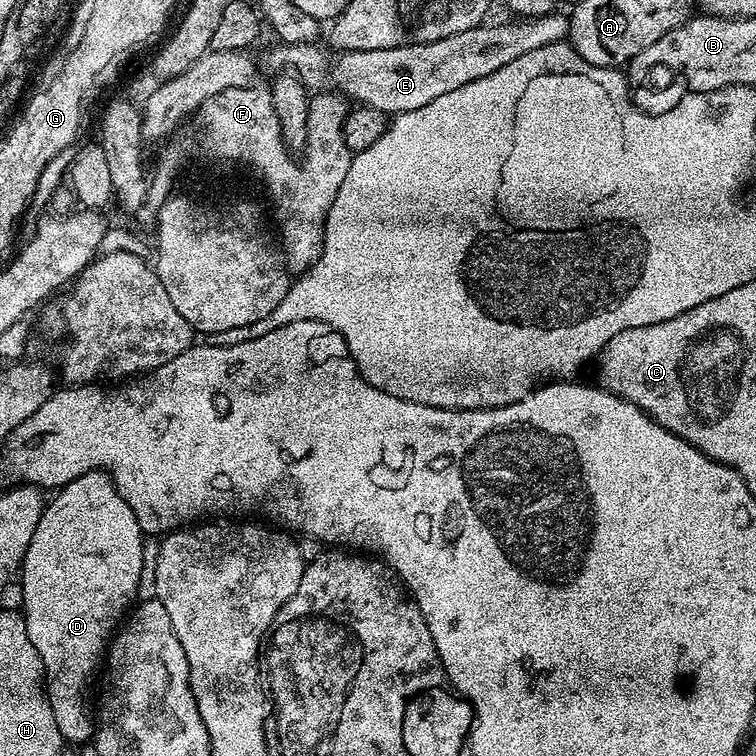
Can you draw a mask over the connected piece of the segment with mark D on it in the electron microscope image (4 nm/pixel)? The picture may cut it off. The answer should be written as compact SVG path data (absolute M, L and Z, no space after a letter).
M107 472L82 474L53 496L56 497L45 503L42 518L38 518L38 526L34 526L34 538L30 538L30 546L26 546L18 584L20 580L26 634L30 634L30 642L34 642L34 650L38 650L42 658L44 688L48 691L50 710L54 710L54 722L58 722L58 730L65 742L83 746L95 737L98 723L94 704L92 708L92 675L99 664L101 667L118 625L137 599L146 536L140 531L138 518L134 518L134 510L126 506L126 498L118 494Z

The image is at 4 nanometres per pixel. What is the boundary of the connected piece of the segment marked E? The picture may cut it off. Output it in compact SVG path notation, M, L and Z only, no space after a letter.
M560 10L513 21L513 24L489 23L450 34L450 38L405 42L398 48L340 52L336 60L335 89L353 101L356 99L357 105L389 114L419 110L426 102L434 102L434 98L442 98L442 94L450 94L458 86L486 78L486 74L502 70L502 66L514 62L514 58L522 58L522 54L530 54L530 50L561 43L568 35L568 16Z

